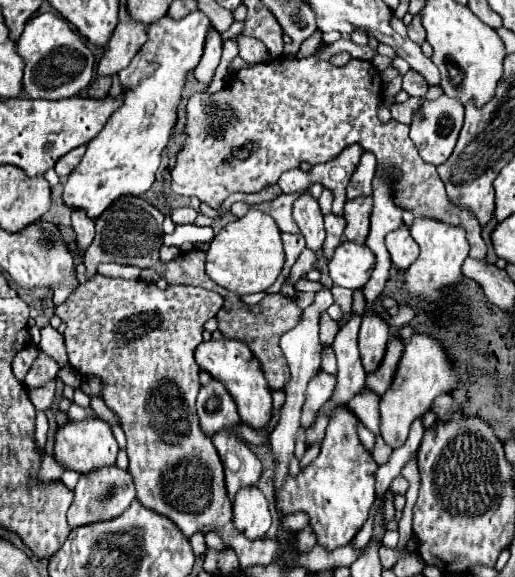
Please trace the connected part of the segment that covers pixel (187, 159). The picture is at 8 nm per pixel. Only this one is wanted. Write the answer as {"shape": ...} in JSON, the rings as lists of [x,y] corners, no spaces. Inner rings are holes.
{"shape":[[[310,56],[304,60],[292,58],[276,58],[268,64],[256,64],[254,68],[244,68],[236,72],[228,86],[224,86],[216,94],[194,94],[188,102],[188,138],[184,150],[178,154],[178,162],[172,168],[172,190],[182,196],[194,196],[200,202],[220,208],[220,204],[232,192],[260,192],[264,186],[276,184],[278,178],[292,168],[300,168],[302,162],[322,164],[334,160],[344,148],[352,144],[360,144],[364,152],[372,152],[376,156],[378,168],[384,172],[400,170],[400,174],[392,182],[394,202],[402,210],[414,212],[416,218],[432,218],[444,224],[466,228],[466,236],[470,242],[470,256],[482,260],[486,256],[486,242],[480,236],[478,220],[466,212],[456,208],[444,190],[444,184],[436,172],[436,166],[424,162],[408,136],[408,126],[396,120],[380,122],[376,108],[382,102],[382,78],[374,66],[364,60],[352,58],[344,66],[334,66],[328,60],[320,60],[318,56]]]}

